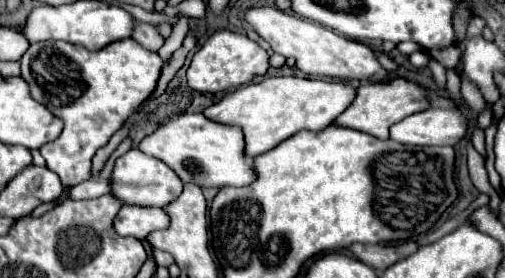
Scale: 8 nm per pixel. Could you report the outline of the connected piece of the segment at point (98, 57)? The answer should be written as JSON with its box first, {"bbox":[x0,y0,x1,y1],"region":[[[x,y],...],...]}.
{"bbox":[21,39,163,187],"region":[[[133,39],[109,43],[99,51],[87,51],[81,45],[69,45],[65,41],[43,41],[27,49],[27,53],[21,57],[21,77],[29,85],[31,97],[63,121],[61,135],[55,141],[43,145],[39,151],[47,167],[61,177],[65,187],[75,187],[91,177],[93,155],[111,139],[111,135],[123,125],[123,121],[153,93],[161,67],[163,59],[157,53],[141,47]]]}

